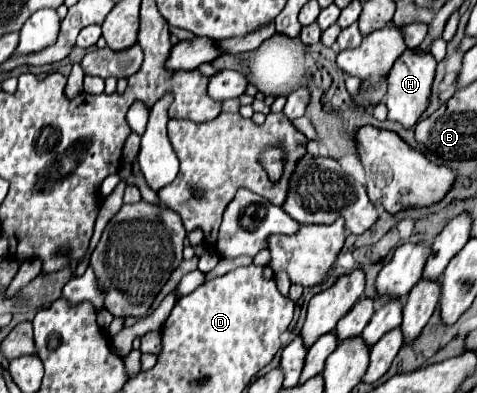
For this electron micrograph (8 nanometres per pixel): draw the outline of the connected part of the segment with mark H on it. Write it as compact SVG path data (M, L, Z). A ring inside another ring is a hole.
M407 49L403 53L403 57L399 57L399 61L395 61L391 73L389 73L389 89L385 95L385 105L389 109L389 119L401 123L405 129L411 129L419 117L425 113L427 105L429 105L429 97L431 97L431 85L433 85L433 77L435 77L435 59L429 53L427 57L419 57L415 55L413 49Z

